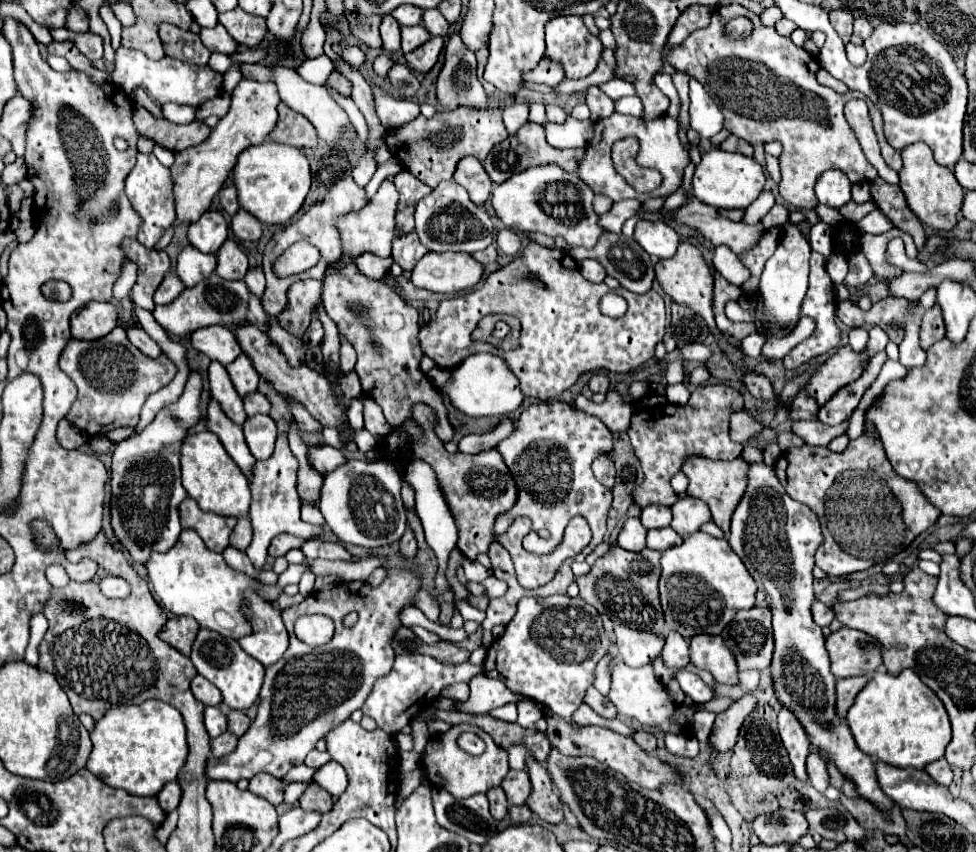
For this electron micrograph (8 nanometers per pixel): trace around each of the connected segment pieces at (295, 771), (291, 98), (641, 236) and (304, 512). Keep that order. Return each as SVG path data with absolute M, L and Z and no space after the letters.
M298 766L298 768L292 768L284 778L282 782L288 784L288 782L294 782L294 780L308 780L310 778L310 770L306 766Z
M242 64L240 66L242 78L252 78L258 82L274 82L278 86L278 94L280 100L296 110L298 114L306 116L308 122L312 122L312 126L318 132L318 138L322 142L326 142L332 148L352 148L352 122L348 118L348 114L336 104L336 100L328 94L328 90L324 86L314 86L310 82L306 82L304 78L298 76L296 70L286 68L286 66L264 66L264 64Z
M660 220L636 222L634 238L650 256L656 258L672 258L680 244L680 236L676 234L676 230L672 230L668 224Z
M303 504L301 507L301 519L310 524L323 525L325 519L317 506Z

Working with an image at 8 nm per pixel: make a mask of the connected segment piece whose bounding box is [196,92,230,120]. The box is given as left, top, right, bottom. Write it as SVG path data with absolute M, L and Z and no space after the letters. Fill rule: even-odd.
M220 92L216 98L204 102L204 106L198 108L196 118L198 118L198 120L204 120L204 118L208 118L210 114L216 114L216 116L222 118L222 116L226 116L228 108L230 108L230 96L228 96L226 92Z

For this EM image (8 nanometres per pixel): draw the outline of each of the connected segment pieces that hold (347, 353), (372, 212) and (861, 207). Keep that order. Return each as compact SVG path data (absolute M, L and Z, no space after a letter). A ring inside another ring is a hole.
M342 342L342 348L340 348L340 370L342 370L342 374L352 372L354 364L356 364L354 348L348 342Z
M384 180L376 192L376 196L358 212L346 214L344 218L338 220L338 230L342 236L342 246L348 250L352 256L358 256L362 252L372 252L380 258L390 256L390 244L396 236L394 232L394 212L396 212L396 202L398 202L398 192L392 180Z
M848 202L844 208L840 208L840 214L844 216L844 220L848 222L860 222L860 218L864 218L866 214L870 214L876 208L876 204L864 202L864 204L856 204L856 202Z

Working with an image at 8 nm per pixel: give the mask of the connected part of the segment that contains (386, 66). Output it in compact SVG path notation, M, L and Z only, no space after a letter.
M380 54L380 56L374 60L374 72L376 72L378 76L384 76L392 66L394 66L394 62L392 62L388 56L384 56L384 54Z

